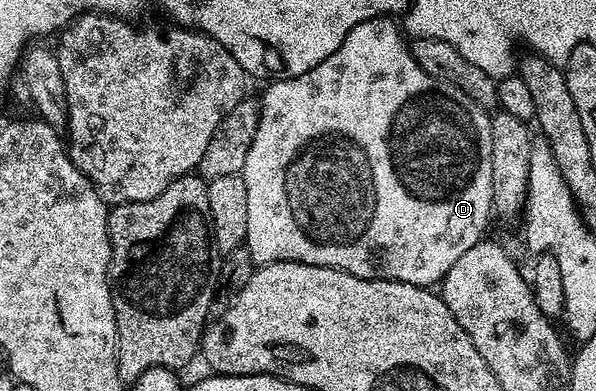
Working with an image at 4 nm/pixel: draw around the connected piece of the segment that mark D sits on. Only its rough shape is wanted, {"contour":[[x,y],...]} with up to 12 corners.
{"contour":[[391,17],[258,98],[253,263],[443,283],[492,119]]}

